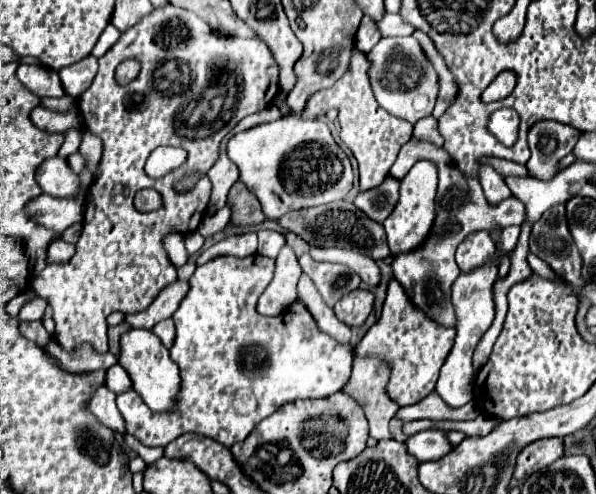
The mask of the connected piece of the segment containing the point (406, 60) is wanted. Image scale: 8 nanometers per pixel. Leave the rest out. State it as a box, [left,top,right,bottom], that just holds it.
[371,37,437,123]

